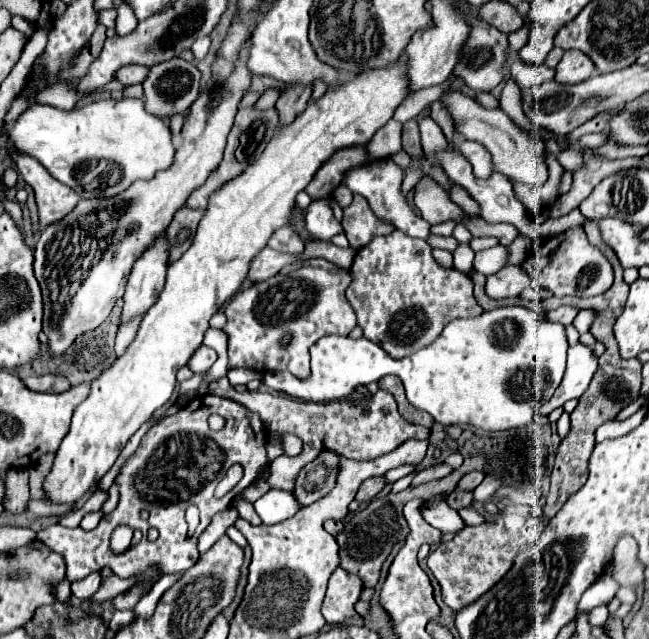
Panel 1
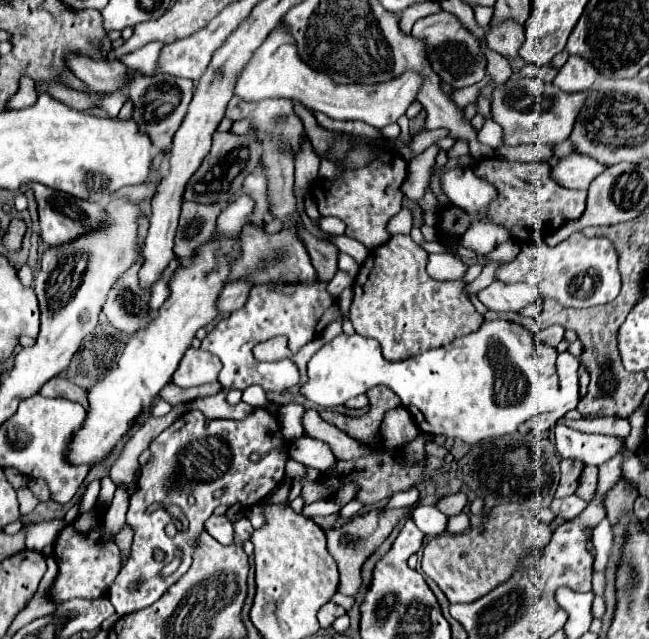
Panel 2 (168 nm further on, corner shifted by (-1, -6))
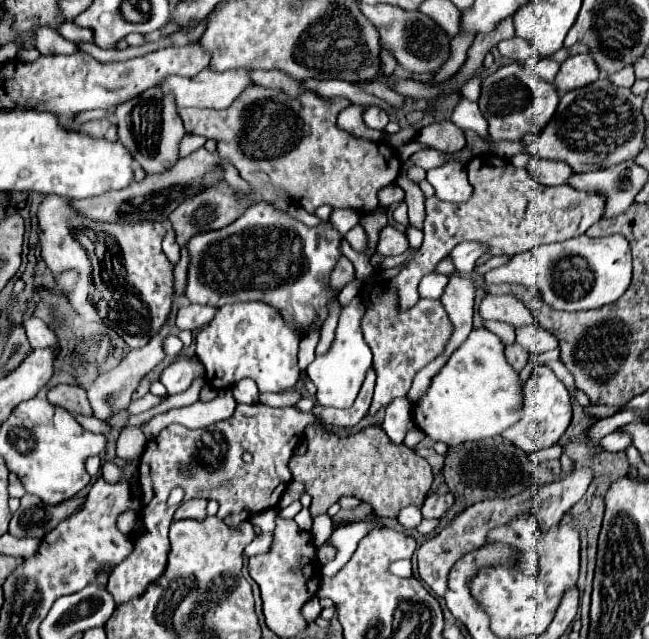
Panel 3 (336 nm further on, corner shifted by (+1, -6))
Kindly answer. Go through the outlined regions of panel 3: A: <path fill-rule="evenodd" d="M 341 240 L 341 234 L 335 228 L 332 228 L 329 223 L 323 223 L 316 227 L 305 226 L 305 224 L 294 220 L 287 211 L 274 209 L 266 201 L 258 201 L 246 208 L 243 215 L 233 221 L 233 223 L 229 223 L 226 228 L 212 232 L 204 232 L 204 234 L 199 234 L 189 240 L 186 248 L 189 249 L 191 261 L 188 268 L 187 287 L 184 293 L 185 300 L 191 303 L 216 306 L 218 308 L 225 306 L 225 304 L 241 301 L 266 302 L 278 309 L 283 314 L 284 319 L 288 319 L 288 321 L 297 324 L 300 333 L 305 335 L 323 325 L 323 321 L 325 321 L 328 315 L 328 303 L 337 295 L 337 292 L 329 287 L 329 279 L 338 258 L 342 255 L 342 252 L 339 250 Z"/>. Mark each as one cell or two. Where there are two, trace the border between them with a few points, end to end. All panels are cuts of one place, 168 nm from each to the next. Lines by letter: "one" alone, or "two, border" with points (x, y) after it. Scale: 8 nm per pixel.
A: one

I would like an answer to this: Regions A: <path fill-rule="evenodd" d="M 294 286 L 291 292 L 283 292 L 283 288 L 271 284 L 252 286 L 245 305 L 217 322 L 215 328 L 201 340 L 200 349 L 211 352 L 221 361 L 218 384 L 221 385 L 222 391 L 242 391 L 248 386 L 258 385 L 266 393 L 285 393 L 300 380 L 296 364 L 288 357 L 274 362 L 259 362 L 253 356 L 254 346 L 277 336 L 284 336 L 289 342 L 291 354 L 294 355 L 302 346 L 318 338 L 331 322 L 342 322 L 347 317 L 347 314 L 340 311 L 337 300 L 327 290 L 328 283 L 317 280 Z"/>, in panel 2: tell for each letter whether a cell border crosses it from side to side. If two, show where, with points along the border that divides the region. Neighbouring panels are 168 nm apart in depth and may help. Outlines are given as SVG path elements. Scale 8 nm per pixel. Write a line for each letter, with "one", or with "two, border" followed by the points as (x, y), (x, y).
A: one

